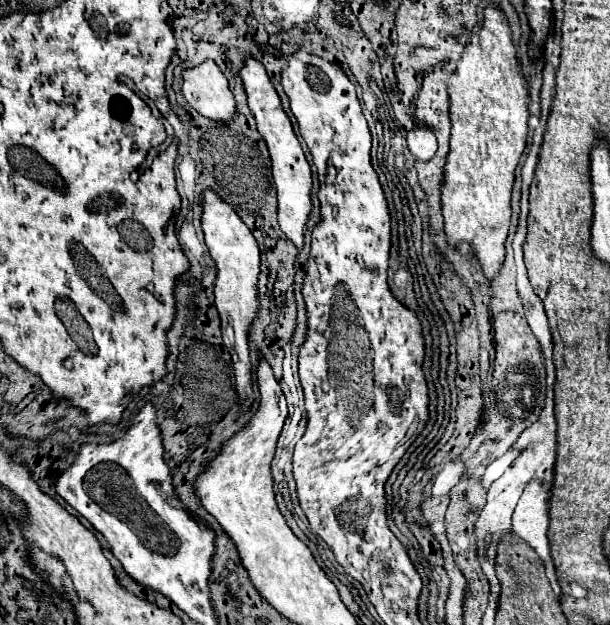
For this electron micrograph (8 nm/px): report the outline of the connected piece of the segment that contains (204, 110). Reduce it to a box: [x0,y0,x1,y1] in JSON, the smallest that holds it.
[183,60,237,124]

